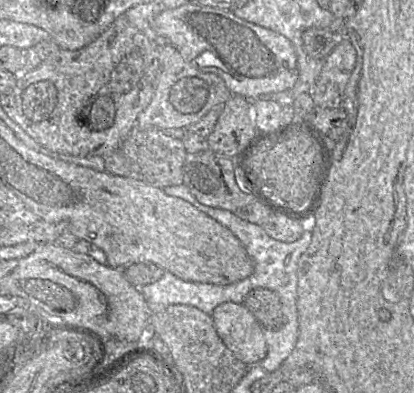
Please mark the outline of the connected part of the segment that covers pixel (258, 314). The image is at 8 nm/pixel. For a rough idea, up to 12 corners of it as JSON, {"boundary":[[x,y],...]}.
{"boundary":[[254,289],[243,304],[264,330],[283,327],[275,291]]}

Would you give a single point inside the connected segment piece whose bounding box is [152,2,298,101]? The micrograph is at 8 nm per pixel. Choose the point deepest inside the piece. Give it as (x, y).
(253, 61)

